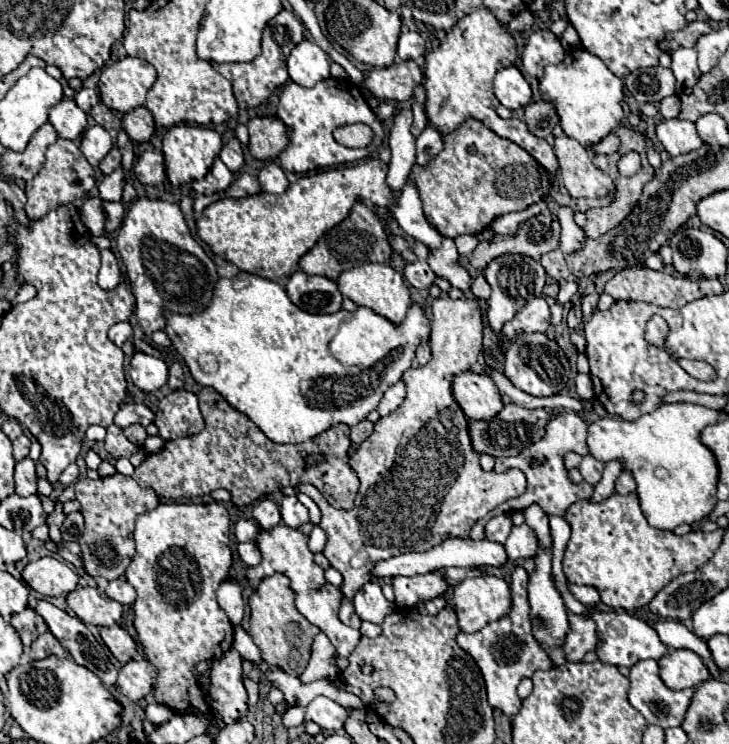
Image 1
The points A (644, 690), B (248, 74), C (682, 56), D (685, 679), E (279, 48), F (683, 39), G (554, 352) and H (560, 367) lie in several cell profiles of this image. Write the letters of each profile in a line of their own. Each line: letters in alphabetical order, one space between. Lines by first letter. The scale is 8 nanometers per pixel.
A
B E
C
D
F
G H

